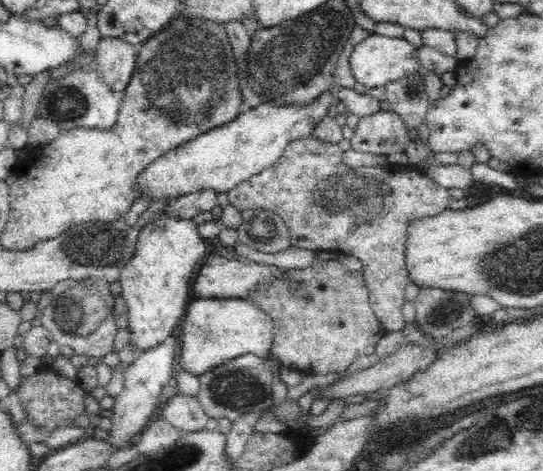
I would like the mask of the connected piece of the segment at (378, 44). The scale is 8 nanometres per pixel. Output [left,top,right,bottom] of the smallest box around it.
[351,34,419,87]

